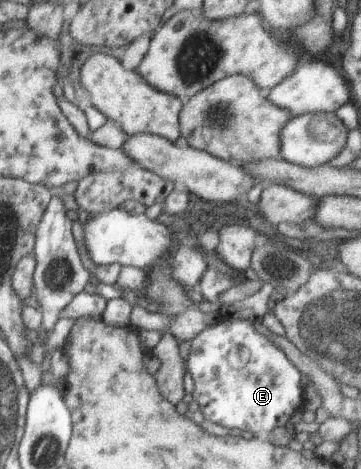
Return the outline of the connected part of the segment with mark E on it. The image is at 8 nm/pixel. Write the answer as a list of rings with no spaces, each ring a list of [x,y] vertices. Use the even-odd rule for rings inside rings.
[[[220,317],[215,326],[205,328],[191,340],[189,352],[185,367],[194,380],[192,400],[199,405],[204,420],[221,424],[229,430],[249,430],[261,436],[269,434],[273,428],[285,427],[293,414],[303,408],[302,372],[287,360],[283,349],[275,342],[271,344],[271,338],[267,338],[258,324],[250,320],[227,320]]]

